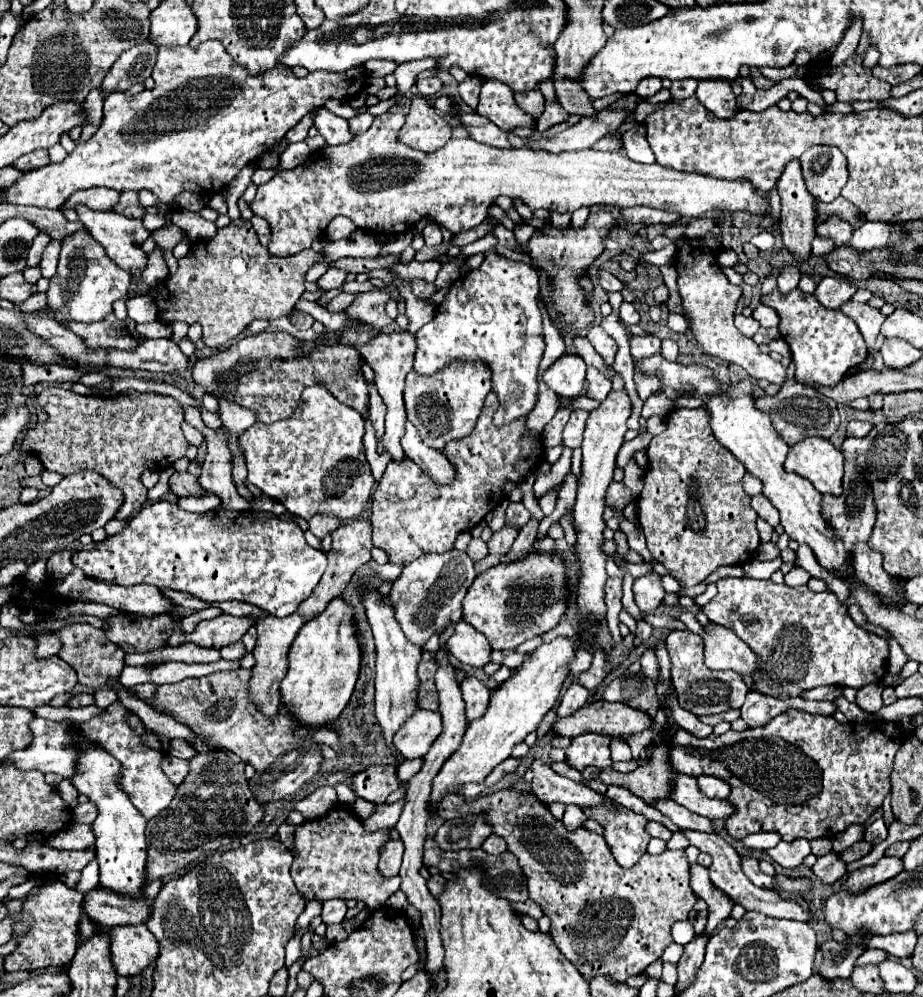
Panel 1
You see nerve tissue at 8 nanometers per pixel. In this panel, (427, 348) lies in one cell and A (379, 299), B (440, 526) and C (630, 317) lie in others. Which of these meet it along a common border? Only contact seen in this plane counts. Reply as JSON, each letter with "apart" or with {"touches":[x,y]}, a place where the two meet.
{"A":"apart","B":{"touches":[498,408]},"C":"apart"}

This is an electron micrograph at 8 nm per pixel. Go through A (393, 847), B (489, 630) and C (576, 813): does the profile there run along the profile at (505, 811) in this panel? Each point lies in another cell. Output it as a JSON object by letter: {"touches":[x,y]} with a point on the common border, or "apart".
{"A":"apart","B":"apart","C":{"touches":[568,828]}}

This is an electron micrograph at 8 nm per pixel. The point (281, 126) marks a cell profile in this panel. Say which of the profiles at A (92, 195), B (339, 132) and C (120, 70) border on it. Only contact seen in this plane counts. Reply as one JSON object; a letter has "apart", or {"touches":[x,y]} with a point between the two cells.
{"A":{"touches":[86,189]},"B":{"touches":[316,108]},"C":{"touches":[114,92]}}

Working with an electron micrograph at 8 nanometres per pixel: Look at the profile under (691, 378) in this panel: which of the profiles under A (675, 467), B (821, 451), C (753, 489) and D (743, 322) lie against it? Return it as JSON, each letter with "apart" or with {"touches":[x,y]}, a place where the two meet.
{"A":{"touches":[720,443]},"B":{"touches":[798,474]},"C":{"touches":[757,478]},"D":"apart"}

